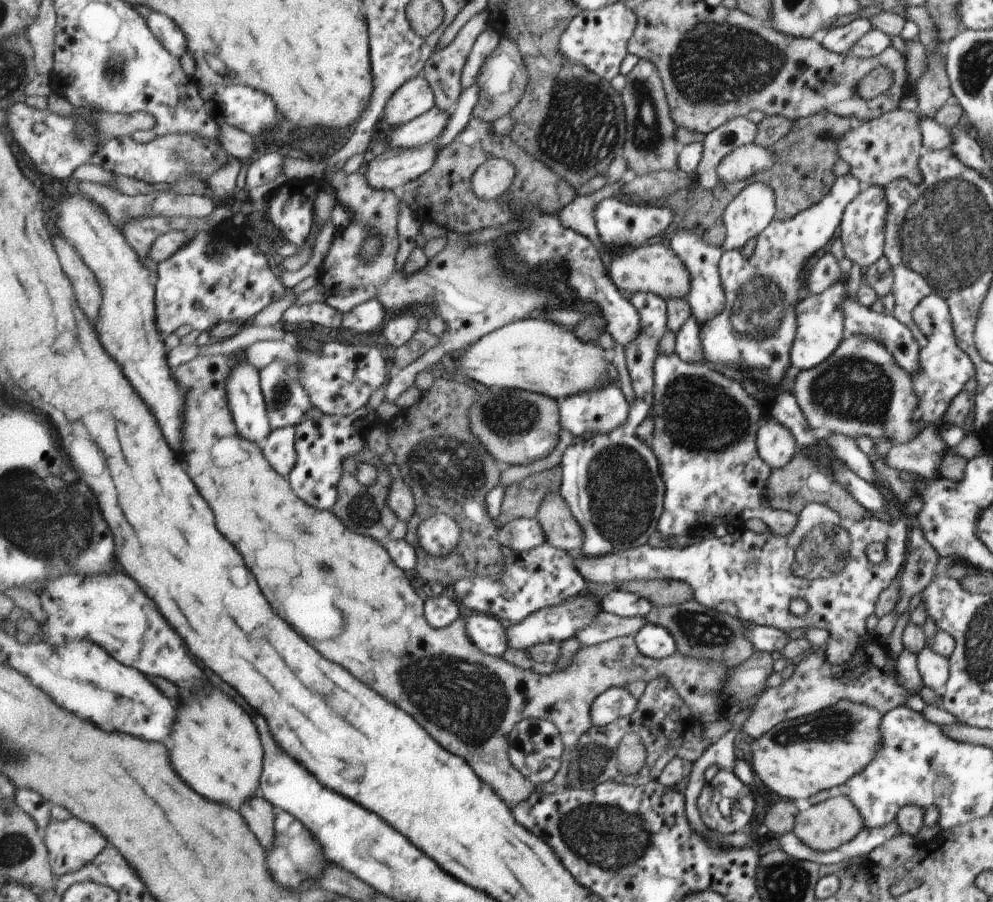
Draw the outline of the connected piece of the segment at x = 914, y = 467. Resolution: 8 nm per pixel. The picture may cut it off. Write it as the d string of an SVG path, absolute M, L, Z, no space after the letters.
M925 428L913 438L899 443L897 447L891 447L884 456L884 461L893 470L934 479L939 477L938 468L946 448L935 429Z

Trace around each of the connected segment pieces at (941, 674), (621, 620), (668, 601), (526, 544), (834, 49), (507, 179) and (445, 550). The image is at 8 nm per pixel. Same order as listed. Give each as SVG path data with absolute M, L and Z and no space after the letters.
M925 645L916 654L916 668L921 677L922 686L927 686L929 690L941 696L948 677L948 659L935 654Z
M603 611L593 624L579 631L575 637L588 647L611 639L635 636L646 624L644 616L627 618Z
M673 579L631 580L621 583L617 589L647 597L653 607L666 607L692 600L688 584Z
M523 517L507 523L500 528L498 535L503 546L511 547L517 553L549 544L545 531L537 518Z
M856 19L845 26L826 30L818 40L832 53L845 54L849 53L852 46L871 28L869 19Z
M505 158L489 159L473 175L472 183L477 196L491 202L500 202L513 184L515 167Z
M437 513L418 528L419 544L437 558L450 555L460 544L462 528L449 513Z

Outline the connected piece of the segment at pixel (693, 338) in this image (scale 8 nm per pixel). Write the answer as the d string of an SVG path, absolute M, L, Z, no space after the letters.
M690 316L675 333L674 352L683 362L700 365L705 363L698 330L698 324Z

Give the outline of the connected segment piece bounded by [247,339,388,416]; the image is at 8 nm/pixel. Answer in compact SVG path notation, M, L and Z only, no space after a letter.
M294 339L256 342L248 351L248 359L259 369L281 359L287 366L300 368L300 381L308 390L313 404L325 415L345 416L357 412L369 402L375 390L387 384L387 359L377 346L355 345L331 341L317 353L301 349Z

